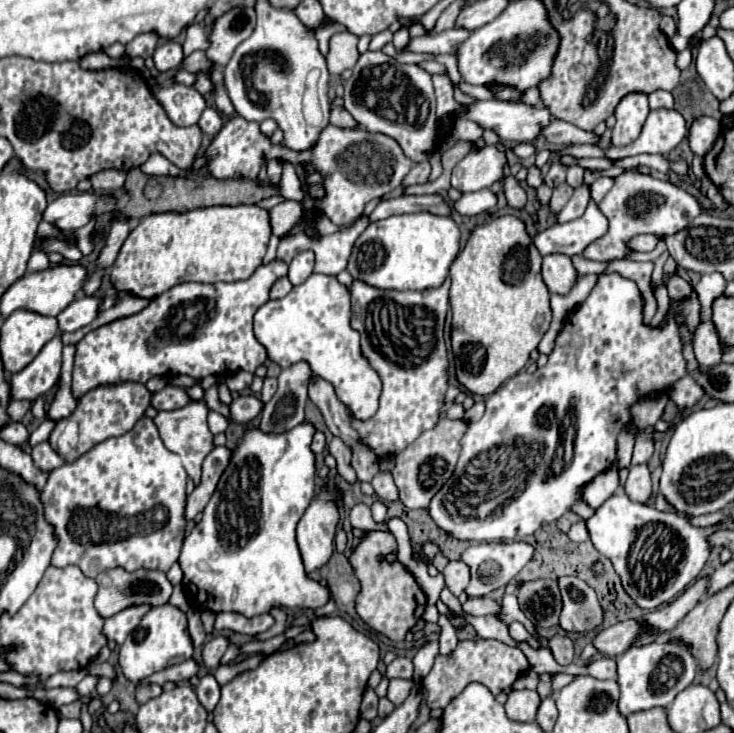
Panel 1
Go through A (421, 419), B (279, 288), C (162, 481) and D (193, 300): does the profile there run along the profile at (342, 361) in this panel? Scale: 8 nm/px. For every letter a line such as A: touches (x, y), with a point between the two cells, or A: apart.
A: touches (367, 361)
B: touches (281, 297)
C: apart
D: touches (255, 334)

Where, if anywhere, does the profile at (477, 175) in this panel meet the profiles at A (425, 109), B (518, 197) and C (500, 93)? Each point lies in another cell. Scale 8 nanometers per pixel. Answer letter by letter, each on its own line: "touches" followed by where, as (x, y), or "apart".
A: apart
B: touches (502, 169)
C: apart

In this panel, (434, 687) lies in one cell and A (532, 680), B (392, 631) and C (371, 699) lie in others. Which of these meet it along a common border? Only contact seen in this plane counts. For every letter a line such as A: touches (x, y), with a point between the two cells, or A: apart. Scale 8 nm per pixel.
A: touches (517, 678)
B: apart
C: apart

